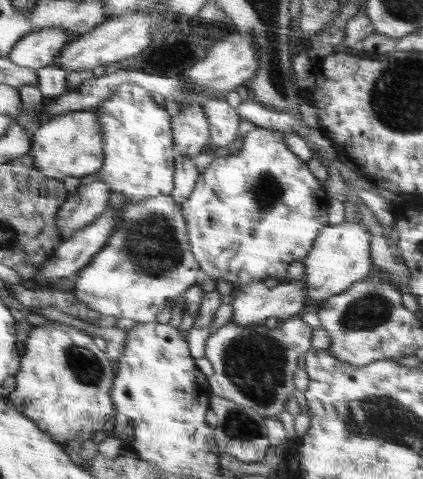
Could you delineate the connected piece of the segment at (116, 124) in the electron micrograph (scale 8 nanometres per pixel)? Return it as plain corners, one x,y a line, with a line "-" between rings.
120,84
120,88
102,104
94,109
98,113
98,121
102,125
102,139
104,139
104,163
102,168
94,173
95,179
106,182
114,193
123,193
126,200
139,203
148,197
170,195
173,190
175,174
175,160
178,158
173,146
172,116
159,106
151,94
138,84

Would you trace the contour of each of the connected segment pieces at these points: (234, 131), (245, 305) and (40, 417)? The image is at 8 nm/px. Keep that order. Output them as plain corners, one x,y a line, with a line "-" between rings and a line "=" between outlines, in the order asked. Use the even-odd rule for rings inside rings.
208,100
199,106
204,110
209,124
209,142
216,147
230,146
239,142
240,131
244,128
236,108
227,100
=
306,277
292,280
291,282
279,283
274,288
268,288
263,282
252,282
251,284
239,284
234,286
235,298
231,303
233,306
233,320
240,326
252,323
266,322
270,316
275,316
281,320
298,315
299,310
304,308
307,299
307,279
=
54,321
41,327
32,327
25,352
20,359
20,370
15,374
16,387
9,394
9,400
20,414
29,416
36,427
53,438
55,443
77,440
82,443
92,439
94,433
102,431
110,414
114,412
114,404
110,396
111,386
115,379
114,364
94,343
94,338
84,334
76,327
67,326

